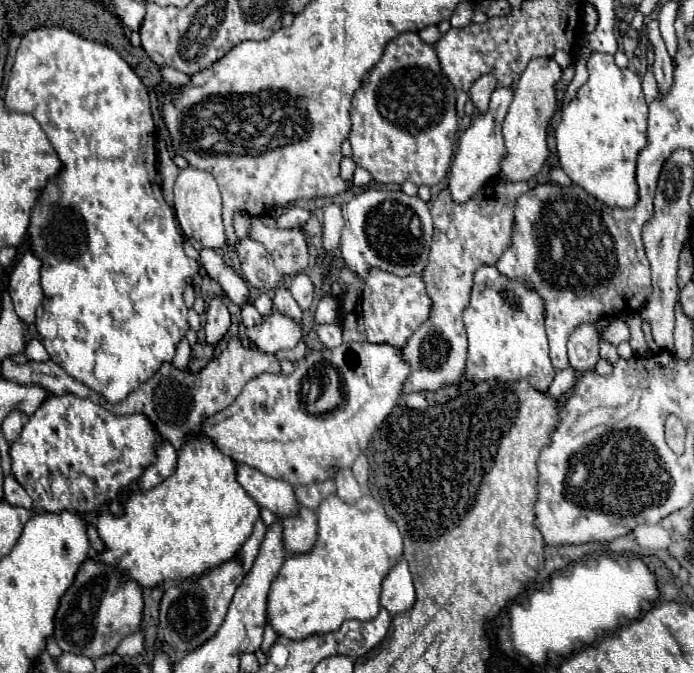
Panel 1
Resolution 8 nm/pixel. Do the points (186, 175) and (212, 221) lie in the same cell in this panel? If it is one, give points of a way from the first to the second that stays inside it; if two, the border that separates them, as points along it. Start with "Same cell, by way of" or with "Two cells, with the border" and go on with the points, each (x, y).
Same cell, by way of (203, 196)

